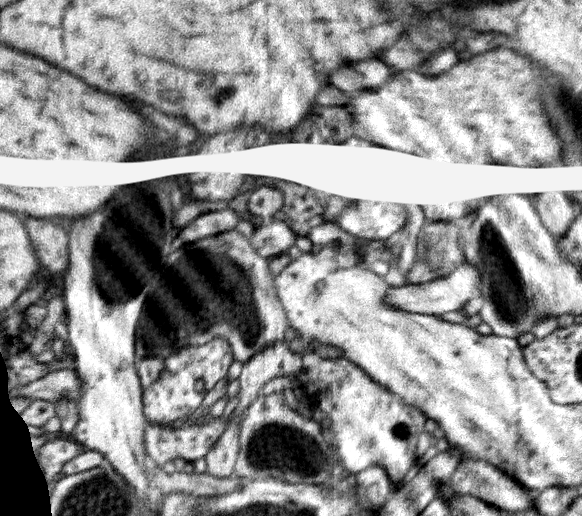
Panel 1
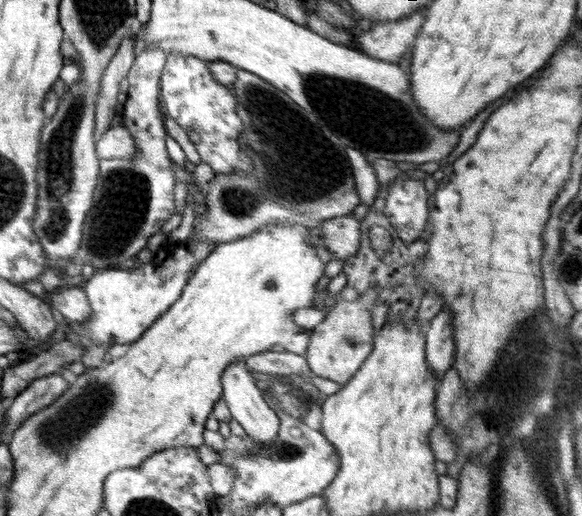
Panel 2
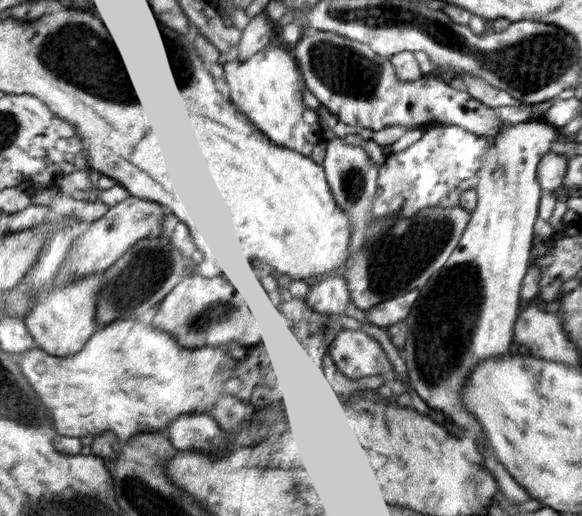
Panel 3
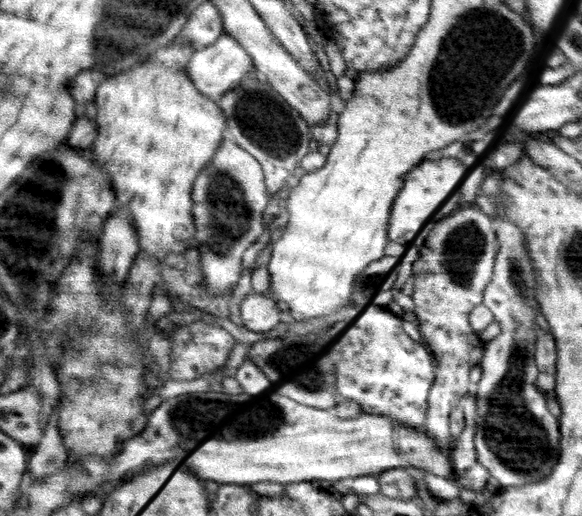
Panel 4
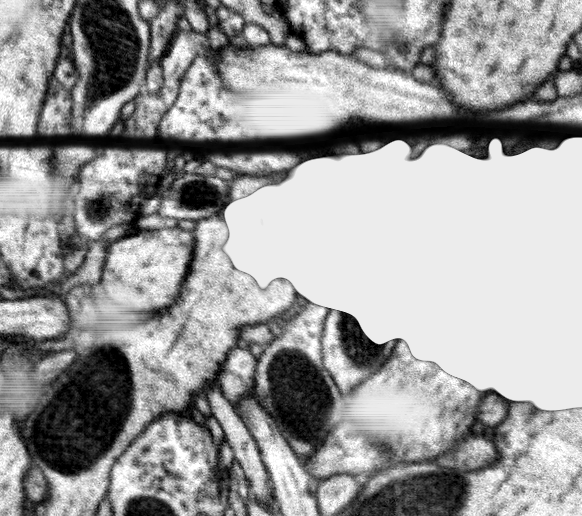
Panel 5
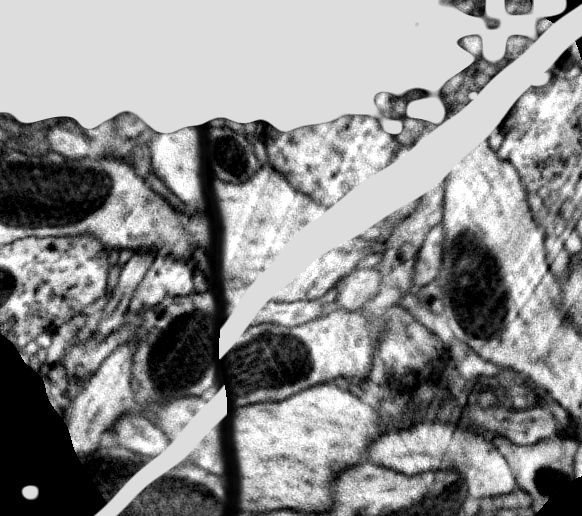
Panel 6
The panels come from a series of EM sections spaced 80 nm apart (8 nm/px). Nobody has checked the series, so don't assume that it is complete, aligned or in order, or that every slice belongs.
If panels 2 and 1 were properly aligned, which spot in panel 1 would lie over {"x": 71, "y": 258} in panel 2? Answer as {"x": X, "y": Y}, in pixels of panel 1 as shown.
{"x": 329, "y": 488}

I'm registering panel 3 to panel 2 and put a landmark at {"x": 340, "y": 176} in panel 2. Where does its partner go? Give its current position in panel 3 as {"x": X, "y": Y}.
{"x": 383, "y": 285}

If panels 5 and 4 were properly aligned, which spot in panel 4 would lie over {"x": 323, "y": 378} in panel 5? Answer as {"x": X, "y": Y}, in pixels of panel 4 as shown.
{"x": 248, "y": 140}

